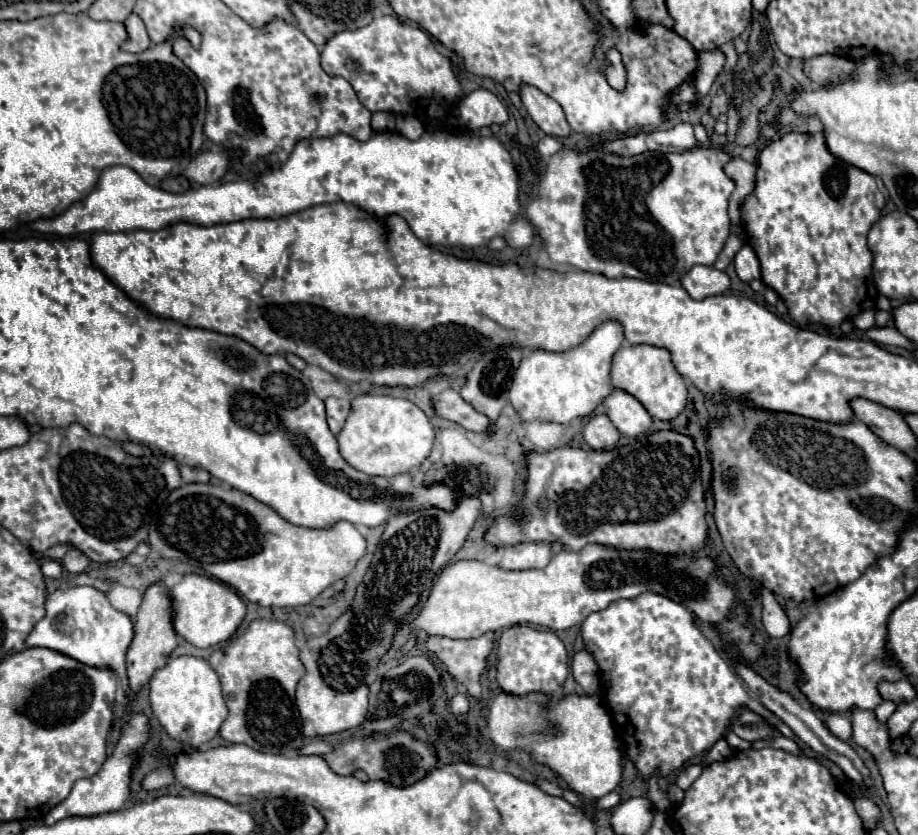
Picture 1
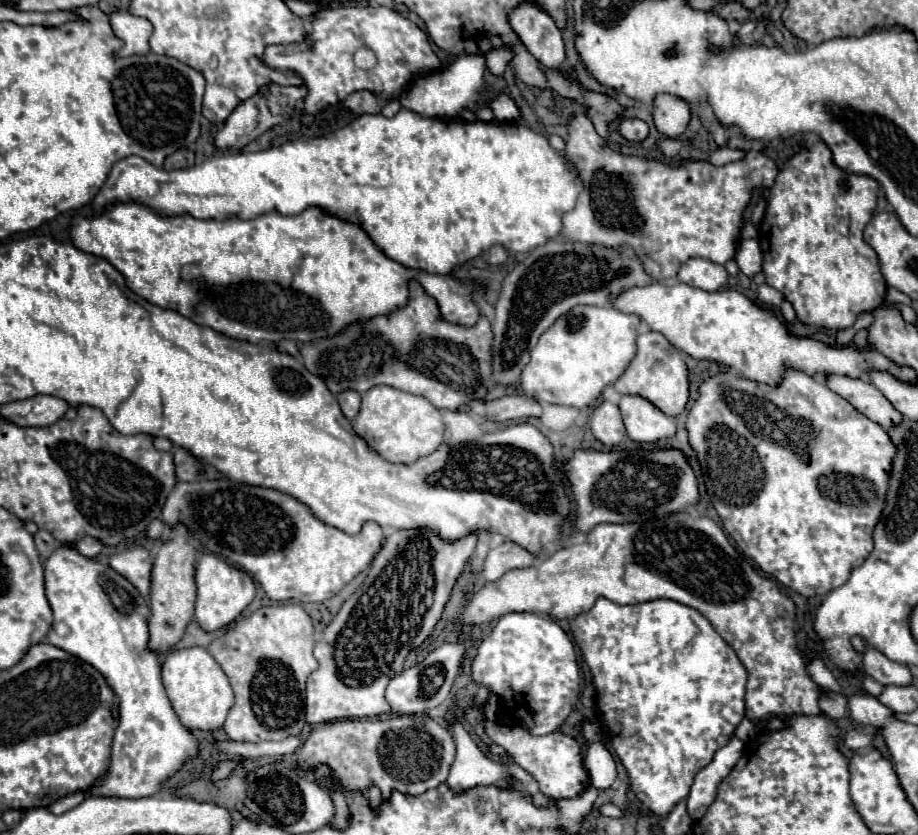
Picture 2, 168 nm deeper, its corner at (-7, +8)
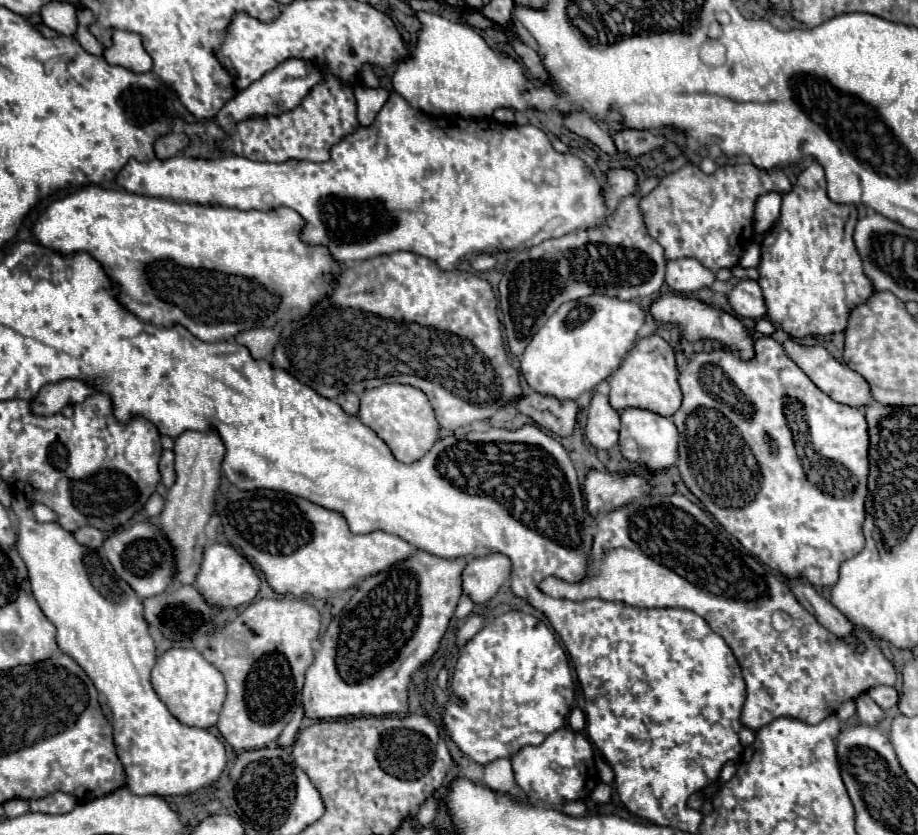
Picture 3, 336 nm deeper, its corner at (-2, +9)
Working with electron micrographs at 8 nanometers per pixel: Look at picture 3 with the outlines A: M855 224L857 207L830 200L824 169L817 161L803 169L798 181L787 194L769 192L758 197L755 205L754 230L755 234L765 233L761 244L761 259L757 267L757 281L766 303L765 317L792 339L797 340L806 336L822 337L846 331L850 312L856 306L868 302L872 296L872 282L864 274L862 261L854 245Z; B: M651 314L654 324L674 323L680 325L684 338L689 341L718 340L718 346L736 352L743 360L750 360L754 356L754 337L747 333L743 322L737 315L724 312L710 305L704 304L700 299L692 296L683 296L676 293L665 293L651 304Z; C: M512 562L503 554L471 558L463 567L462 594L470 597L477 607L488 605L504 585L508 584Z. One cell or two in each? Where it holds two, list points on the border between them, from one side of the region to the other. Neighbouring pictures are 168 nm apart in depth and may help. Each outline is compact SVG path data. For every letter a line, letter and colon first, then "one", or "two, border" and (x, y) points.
A: two, border (781, 195), (779, 216), (772, 227), (765, 233)
B: one
C: one

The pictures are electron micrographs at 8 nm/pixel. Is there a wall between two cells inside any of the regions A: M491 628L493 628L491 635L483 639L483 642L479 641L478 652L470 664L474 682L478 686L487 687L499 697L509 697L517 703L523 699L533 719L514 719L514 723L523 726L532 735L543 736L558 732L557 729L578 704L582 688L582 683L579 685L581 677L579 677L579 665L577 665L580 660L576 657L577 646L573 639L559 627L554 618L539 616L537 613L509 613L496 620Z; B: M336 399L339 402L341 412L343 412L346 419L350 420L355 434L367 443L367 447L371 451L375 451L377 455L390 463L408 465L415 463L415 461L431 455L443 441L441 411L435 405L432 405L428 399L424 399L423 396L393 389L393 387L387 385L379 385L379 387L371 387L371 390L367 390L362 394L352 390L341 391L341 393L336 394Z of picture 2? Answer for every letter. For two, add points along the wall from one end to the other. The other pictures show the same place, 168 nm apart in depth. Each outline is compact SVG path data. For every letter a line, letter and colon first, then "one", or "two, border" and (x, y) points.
A: one
B: two, border (360, 394), (359, 409), (350, 420)

